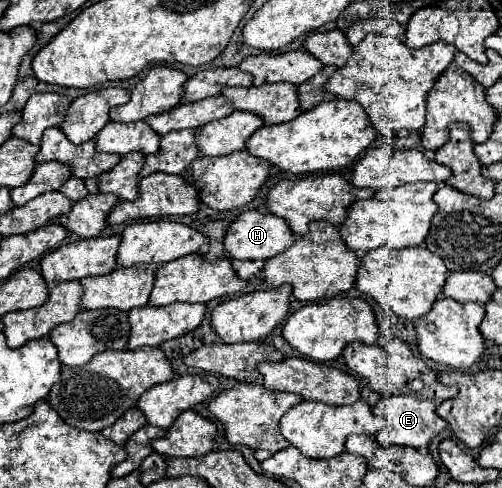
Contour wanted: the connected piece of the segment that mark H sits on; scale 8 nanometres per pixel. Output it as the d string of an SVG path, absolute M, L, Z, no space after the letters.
M245 211L241 213L227 229L223 247L229 253L231 259L269 259L279 251L285 251L295 241L291 229L283 219L277 219L271 213L259 213L259 211Z

